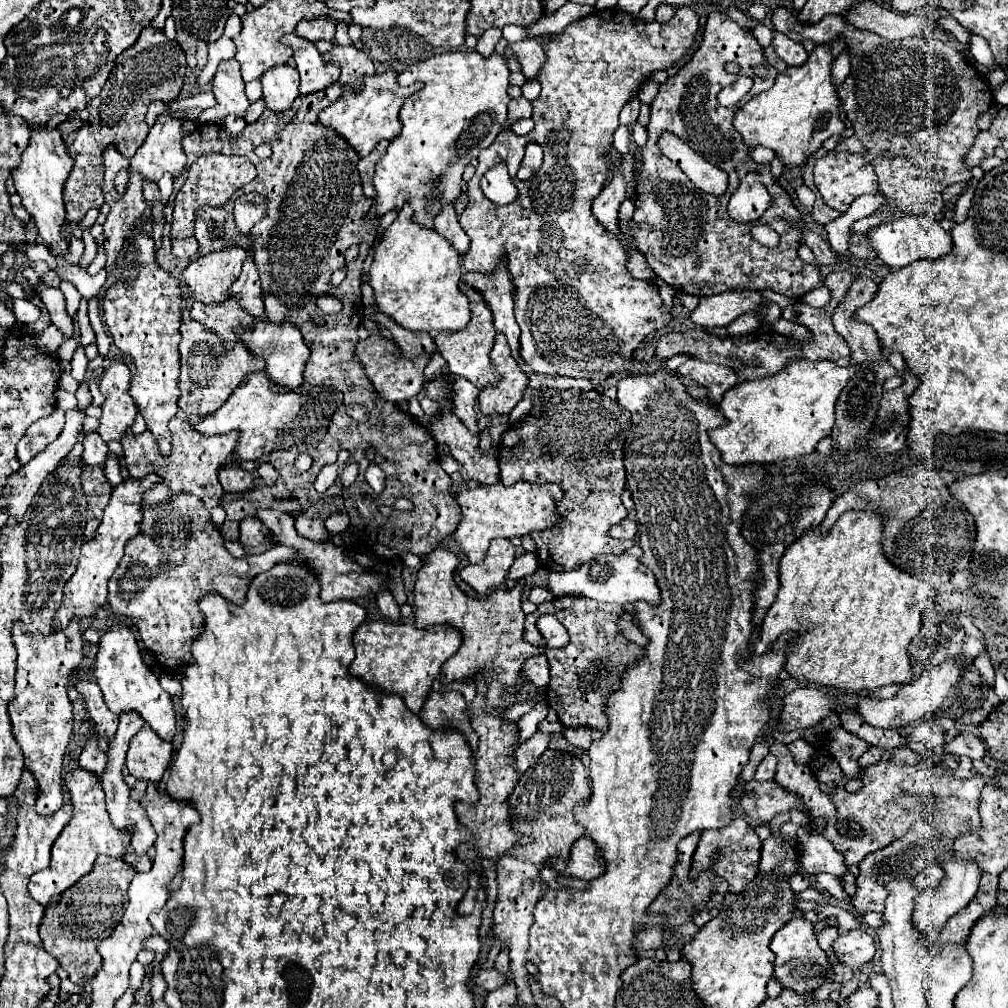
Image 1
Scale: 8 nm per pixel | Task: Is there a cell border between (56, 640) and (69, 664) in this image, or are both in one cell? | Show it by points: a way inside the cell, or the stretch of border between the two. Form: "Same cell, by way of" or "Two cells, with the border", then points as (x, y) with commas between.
Same cell, by way of (60, 653)

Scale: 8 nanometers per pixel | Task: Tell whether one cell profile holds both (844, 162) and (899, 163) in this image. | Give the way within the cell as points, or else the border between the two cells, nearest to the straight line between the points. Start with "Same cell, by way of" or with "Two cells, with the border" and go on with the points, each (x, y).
Two cells, with the border (834, 152), (849, 152), (862, 155), (865, 161), (873, 166), (877, 174), (878, 193)

